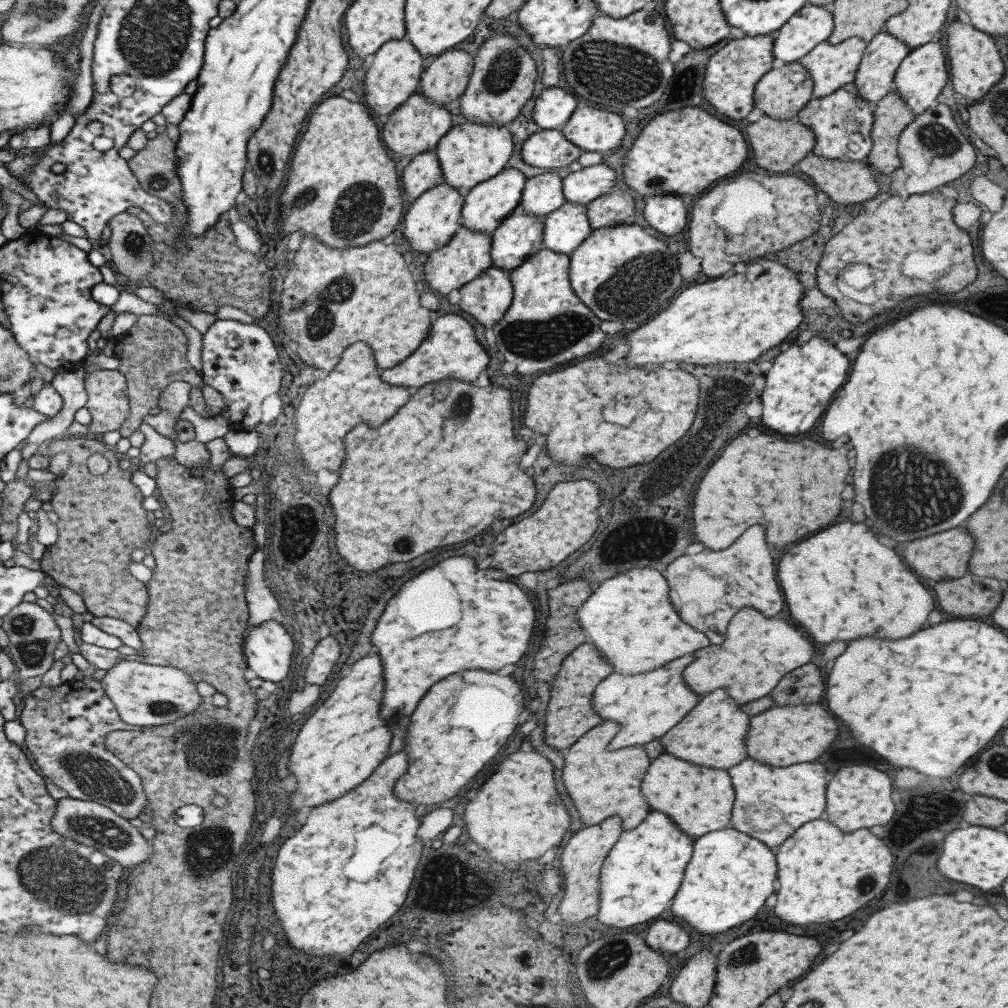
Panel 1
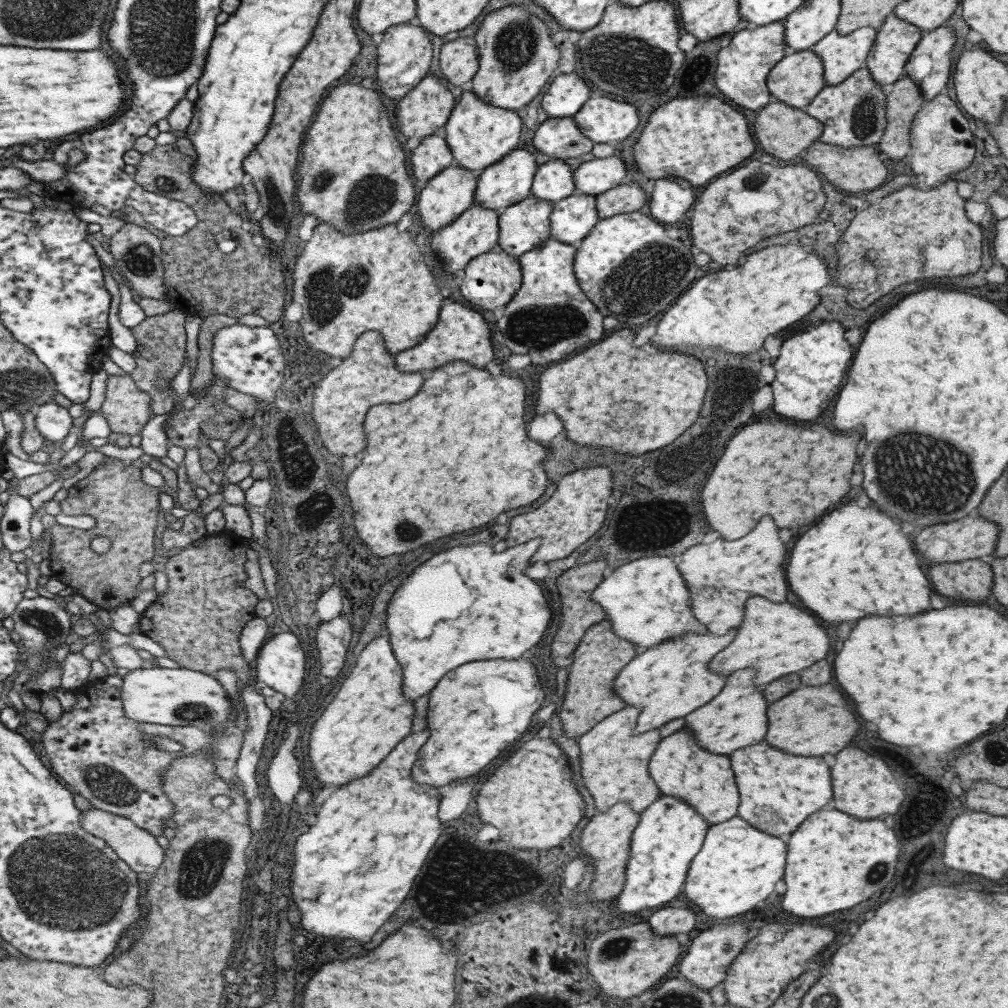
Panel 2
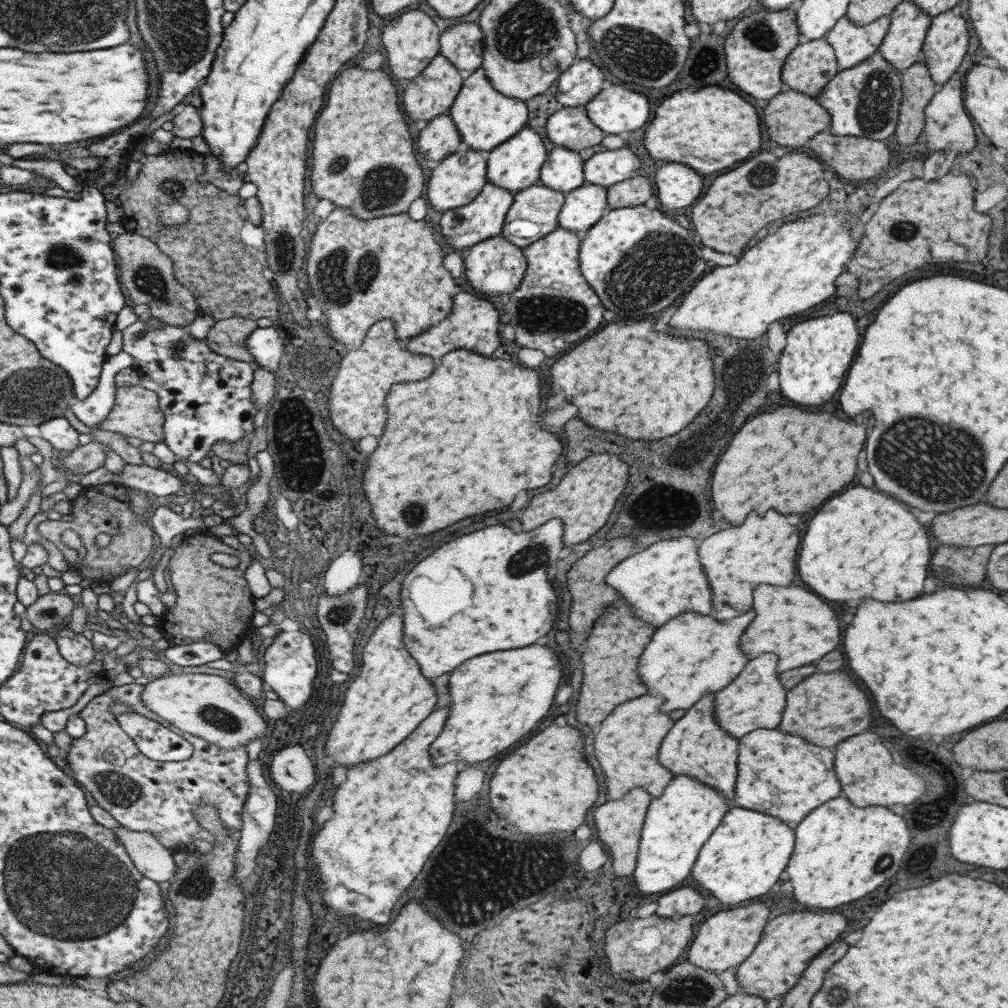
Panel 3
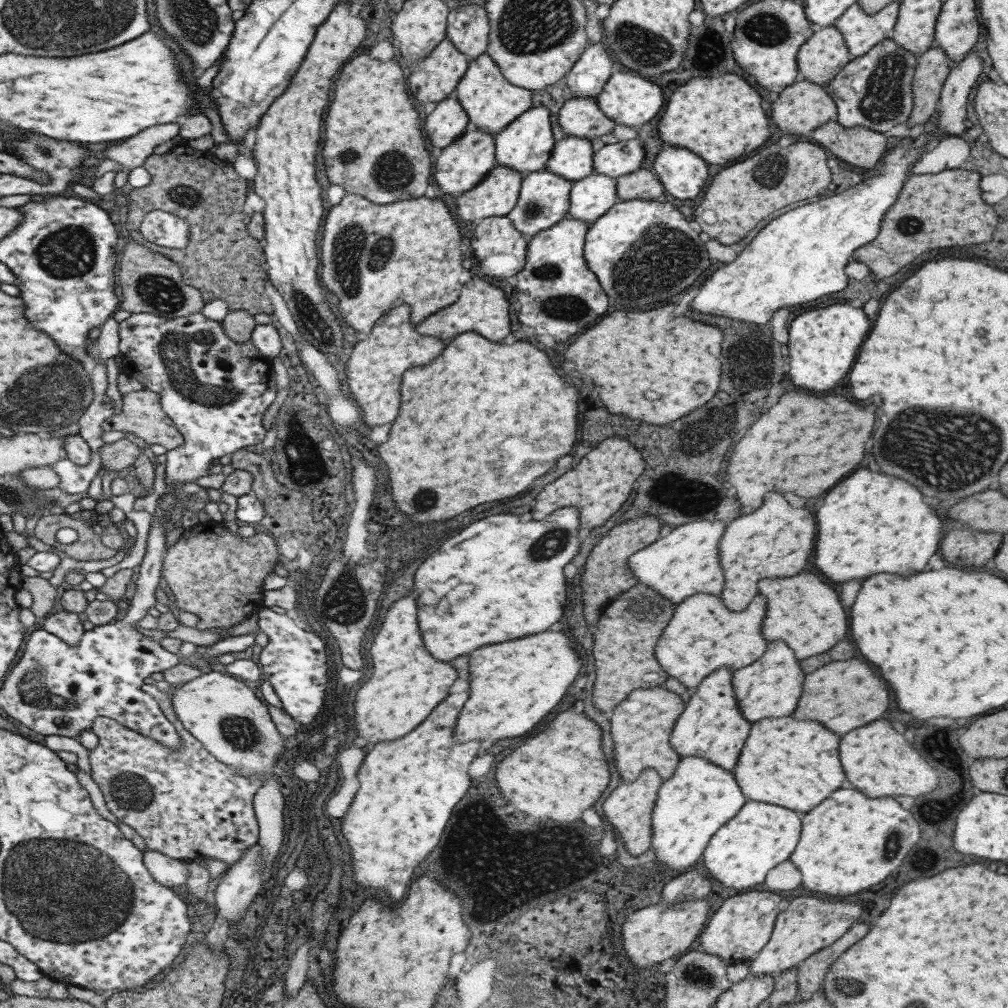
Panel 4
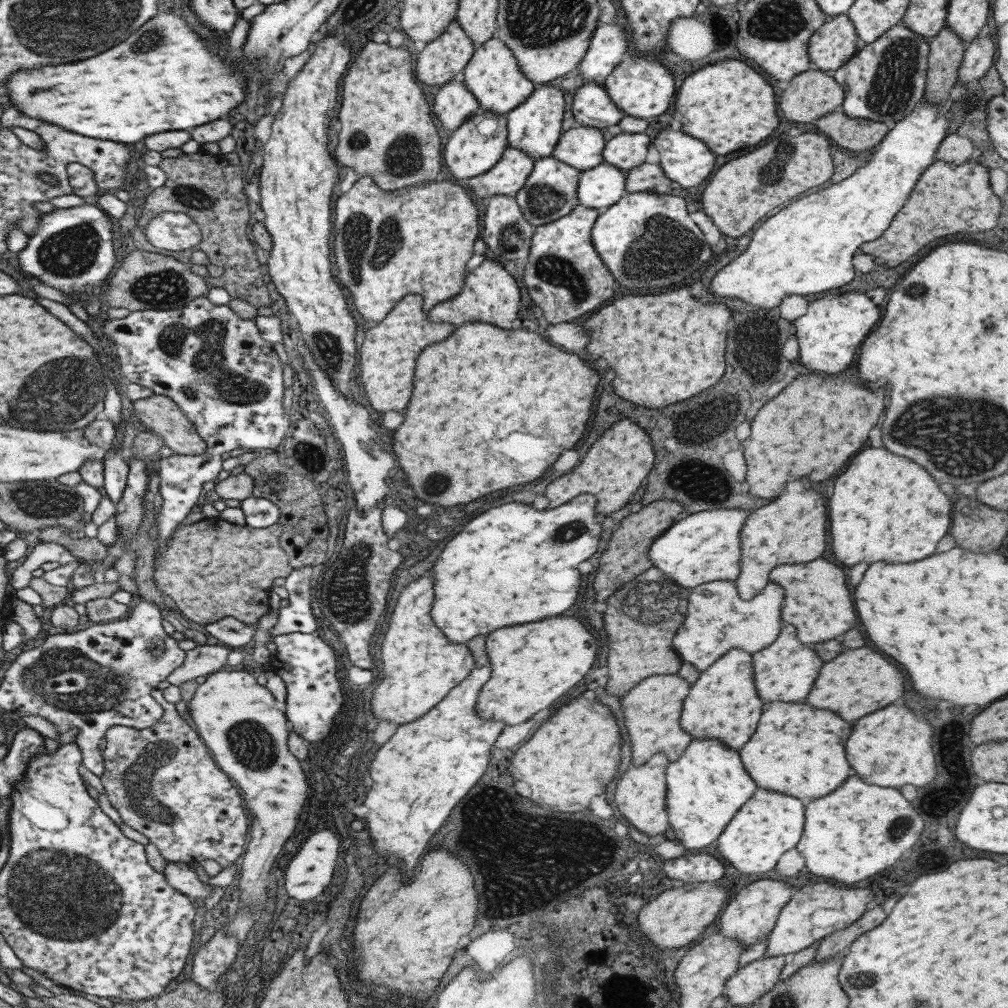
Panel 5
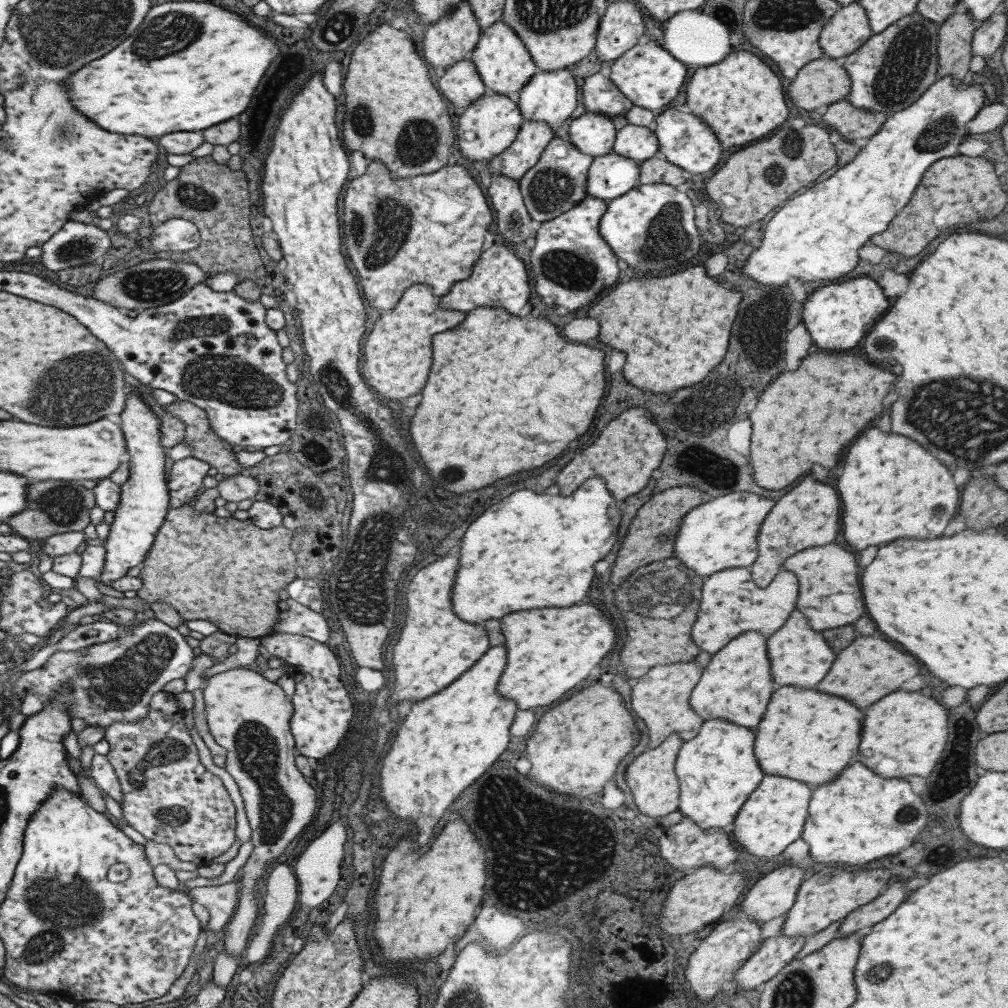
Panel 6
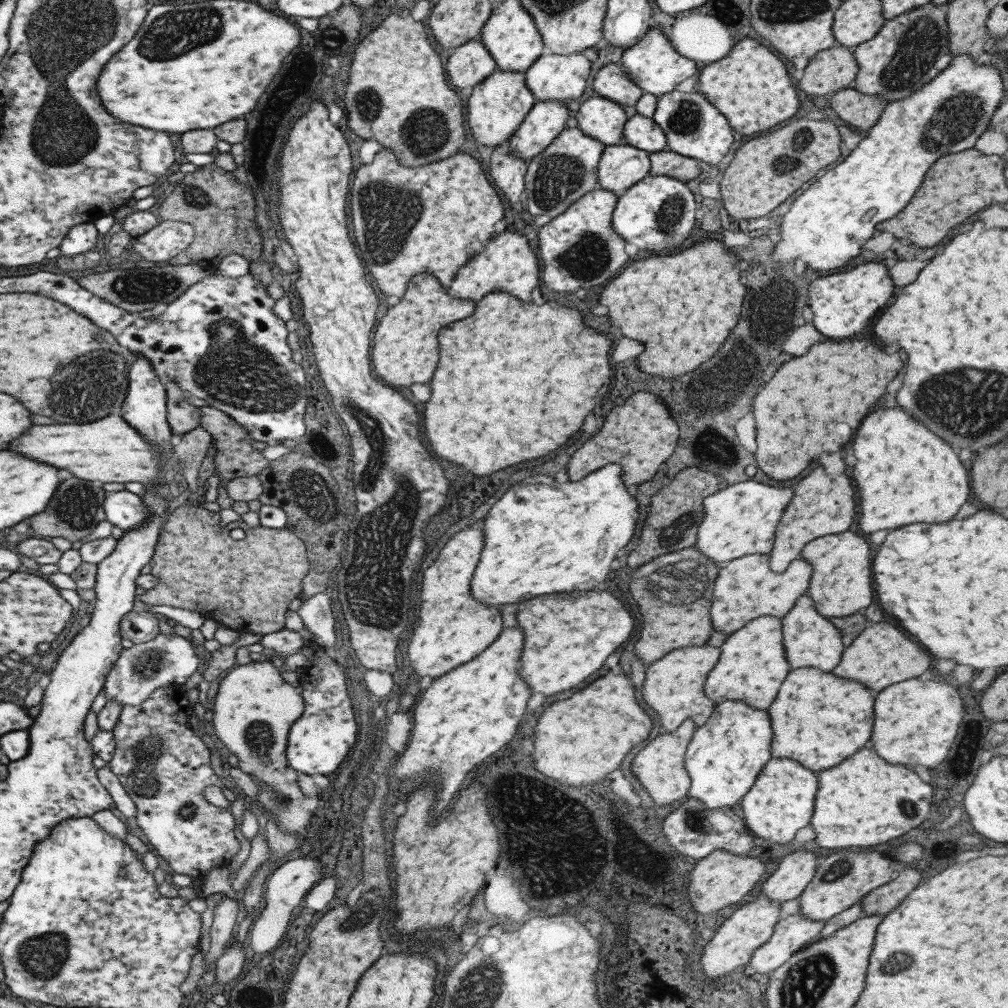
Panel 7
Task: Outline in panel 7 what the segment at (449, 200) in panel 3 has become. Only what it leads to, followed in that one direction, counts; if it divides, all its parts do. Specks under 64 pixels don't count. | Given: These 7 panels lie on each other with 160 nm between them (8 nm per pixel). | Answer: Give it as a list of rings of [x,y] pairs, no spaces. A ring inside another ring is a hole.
[[[494,70],[487,78],[474,86],[467,97],[464,120],[480,146],[500,146],[517,130],[529,109],[536,103],[525,86],[524,72]]]

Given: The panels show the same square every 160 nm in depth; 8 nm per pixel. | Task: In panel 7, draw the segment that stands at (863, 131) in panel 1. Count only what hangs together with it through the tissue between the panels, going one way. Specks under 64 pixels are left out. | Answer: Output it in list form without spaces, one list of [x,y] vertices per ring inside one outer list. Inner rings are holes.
[[[930,2],[885,21],[875,36],[851,50],[858,68],[851,87],[863,94],[876,94],[887,103],[907,98],[949,66],[951,56],[948,49],[948,26],[946,24],[945,5],[935,6]]]

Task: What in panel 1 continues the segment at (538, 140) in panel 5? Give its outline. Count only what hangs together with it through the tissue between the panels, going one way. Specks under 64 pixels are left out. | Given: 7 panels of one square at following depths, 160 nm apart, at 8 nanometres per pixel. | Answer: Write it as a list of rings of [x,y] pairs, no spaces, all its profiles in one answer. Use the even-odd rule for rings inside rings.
[[[516,168],[501,169],[495,176],[478,182],[464,194],[464,201],[460,210],[460,225],[469,231],[481,231],[491,236],[493,231],[503,223],[503,219],[514,209],[519,207],[523,185],[526,178]]]

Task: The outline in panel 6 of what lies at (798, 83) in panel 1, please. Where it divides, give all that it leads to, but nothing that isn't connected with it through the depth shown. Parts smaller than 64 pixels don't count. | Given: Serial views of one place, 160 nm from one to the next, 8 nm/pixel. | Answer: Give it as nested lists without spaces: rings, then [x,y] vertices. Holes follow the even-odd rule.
[[[856,1],[842,5],[823,25],[818,36],[824,56],[841,61],[842,57],[858,49],[870,36],[865,10]]]

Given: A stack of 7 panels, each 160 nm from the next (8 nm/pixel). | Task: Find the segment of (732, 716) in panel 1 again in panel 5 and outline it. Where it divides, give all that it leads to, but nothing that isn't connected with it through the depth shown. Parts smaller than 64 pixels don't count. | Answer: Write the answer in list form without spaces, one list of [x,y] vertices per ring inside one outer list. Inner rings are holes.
[[[787,624],[781,628],[769,646],[751,655],[752,683],[764,707],[775,700],[801,702],[809,694],[811,684],[821,666],[821,660],[815,656],[815,651],[811,648],[809,645],[801,644],[796,639],[795,627]]]

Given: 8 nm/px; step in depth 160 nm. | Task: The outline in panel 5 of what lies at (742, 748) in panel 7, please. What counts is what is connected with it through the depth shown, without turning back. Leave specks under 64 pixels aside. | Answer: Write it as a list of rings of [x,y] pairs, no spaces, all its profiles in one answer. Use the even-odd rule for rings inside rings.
[[[693,738],[685,747],[681,756],[666,766],[665,808],[668,827],[675,830],[675,842],[680,841],[687,850],[699,850],[703,846],[711,844],[722,832],[722,828],[731,820],[731,817],[743,806],[751,795],[757,790],[755,783],[745,773],[738,752],[729,748],[722,740],[716,738]]]

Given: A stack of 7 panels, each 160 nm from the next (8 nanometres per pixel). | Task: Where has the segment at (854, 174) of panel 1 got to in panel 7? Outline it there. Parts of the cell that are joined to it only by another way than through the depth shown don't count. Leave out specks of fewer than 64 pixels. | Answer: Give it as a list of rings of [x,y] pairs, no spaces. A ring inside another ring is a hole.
[[[851,86],[831,93],[829,106],[837,118],[857,131],[870,129],[887,102],[876,94],[863,94]]]

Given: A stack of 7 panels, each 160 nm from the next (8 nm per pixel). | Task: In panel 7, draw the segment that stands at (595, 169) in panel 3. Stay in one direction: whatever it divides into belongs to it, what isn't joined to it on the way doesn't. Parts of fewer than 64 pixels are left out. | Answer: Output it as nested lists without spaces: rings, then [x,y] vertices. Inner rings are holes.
[[[638,114],[625,121],[622,130],[622,144],[647,153],[666,149],[663,131],[653,122],[652,118]]]

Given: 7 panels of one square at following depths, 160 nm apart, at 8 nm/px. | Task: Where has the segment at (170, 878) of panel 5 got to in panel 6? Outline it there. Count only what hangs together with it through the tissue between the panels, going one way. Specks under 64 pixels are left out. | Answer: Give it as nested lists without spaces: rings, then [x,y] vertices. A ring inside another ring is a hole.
[[[237,877],[233,881],[218,886],[197,886],[188,888],[188,895],[201,904],[209,913],[206,928],[219,931],[234,913],[238,899]]]

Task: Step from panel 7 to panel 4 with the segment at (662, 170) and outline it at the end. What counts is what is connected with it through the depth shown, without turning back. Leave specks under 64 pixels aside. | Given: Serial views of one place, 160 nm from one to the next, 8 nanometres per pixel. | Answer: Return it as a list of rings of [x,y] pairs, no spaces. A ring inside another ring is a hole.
[[[639,168],[616,178],[616,197],[619,201],[655,200],[661,195],[665,195],[663,186],[651,170]]]

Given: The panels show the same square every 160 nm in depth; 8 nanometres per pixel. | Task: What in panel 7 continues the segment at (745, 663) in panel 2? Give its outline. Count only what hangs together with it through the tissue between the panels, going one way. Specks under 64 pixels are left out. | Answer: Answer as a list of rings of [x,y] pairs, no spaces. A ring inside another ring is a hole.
[[[853,532],[829,534],[810,540],[798,554],[798,558],[811,565],[811,578],[805,595],[811,599],[814,609],[823,618],[849,616],[873,600],[871,588],[871,558],[865,540]]]

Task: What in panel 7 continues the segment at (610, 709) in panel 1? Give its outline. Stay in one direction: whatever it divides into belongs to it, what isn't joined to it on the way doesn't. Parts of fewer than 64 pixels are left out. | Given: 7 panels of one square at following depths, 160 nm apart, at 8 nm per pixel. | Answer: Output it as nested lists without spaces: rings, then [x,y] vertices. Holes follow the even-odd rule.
[[[747,554],[722,564],[712,586],[712,599],[709,607],[709,620],[711,621],[712,630],[724,632],[728,636],[754,618],[761,616],[781,618],[789,612],[795,601],[805,594],[810,578],[811,565],[802,558],[792,560],[787,568],[779,574],[771,572],[768,565],[768,554]]]

